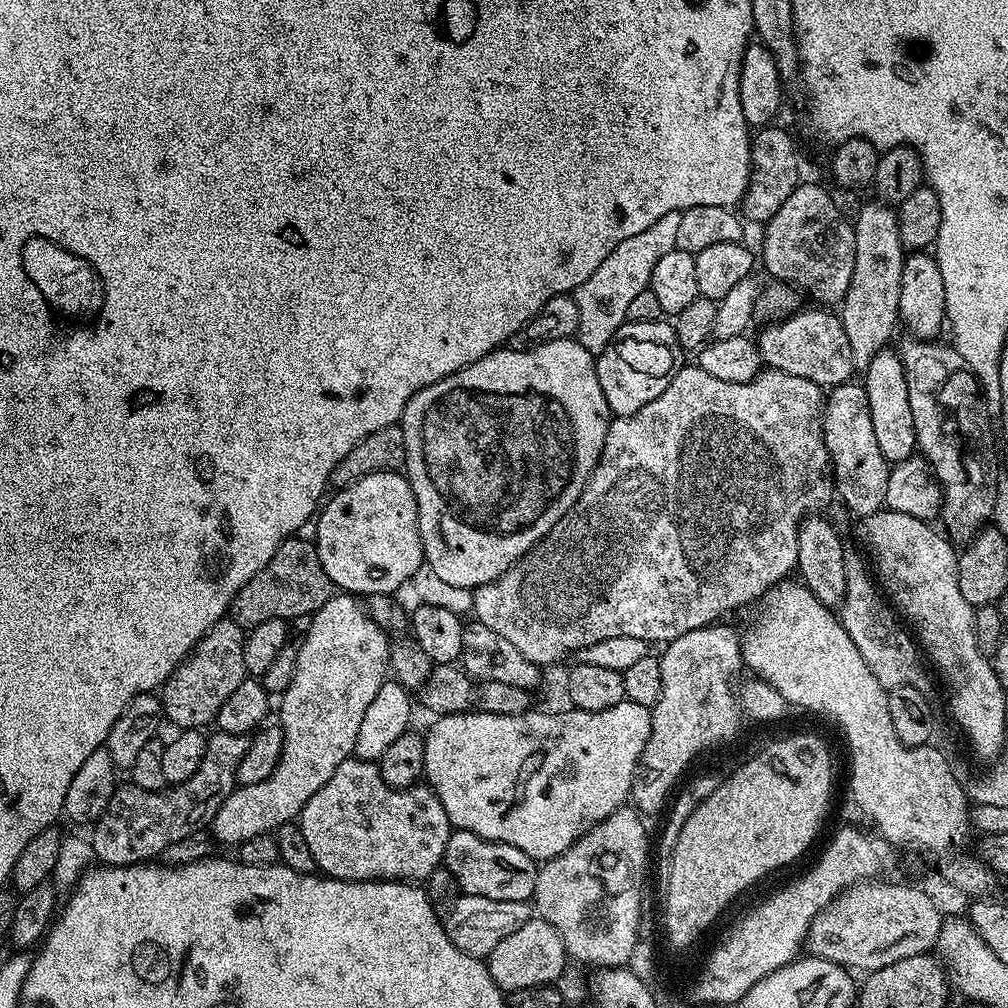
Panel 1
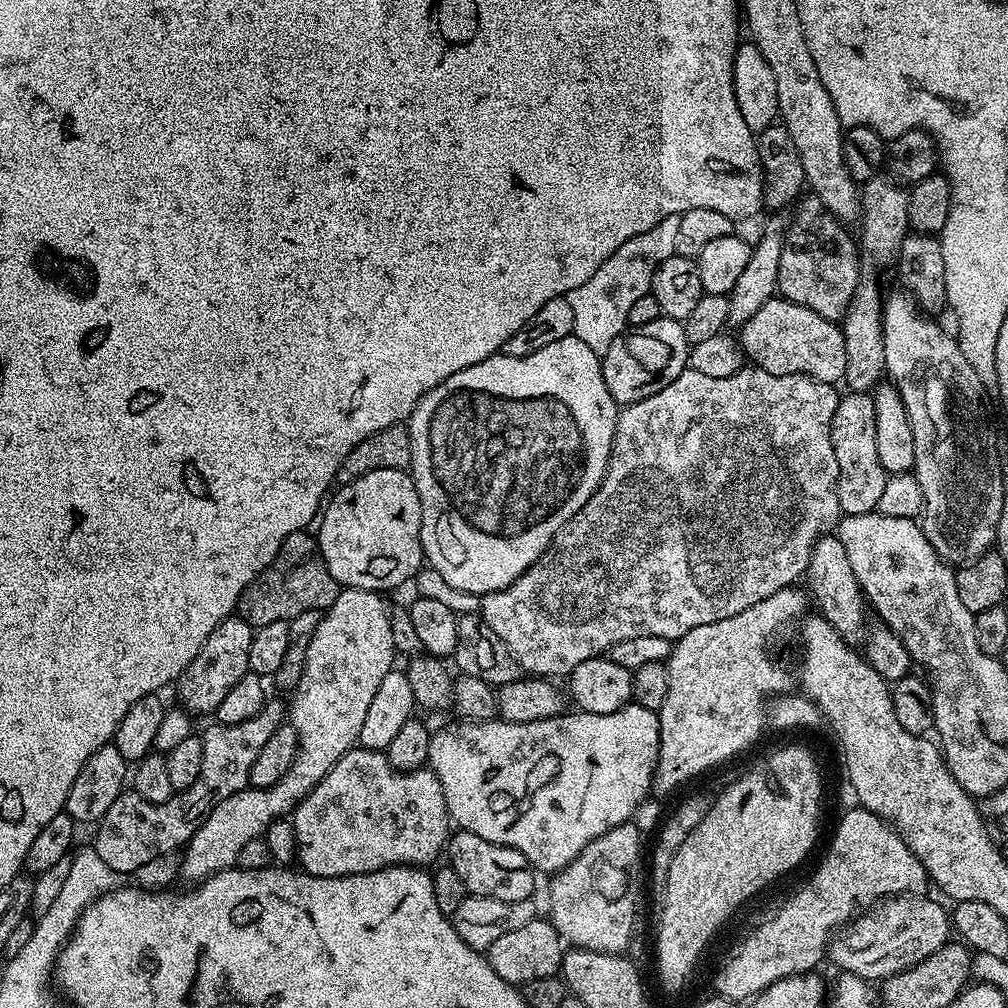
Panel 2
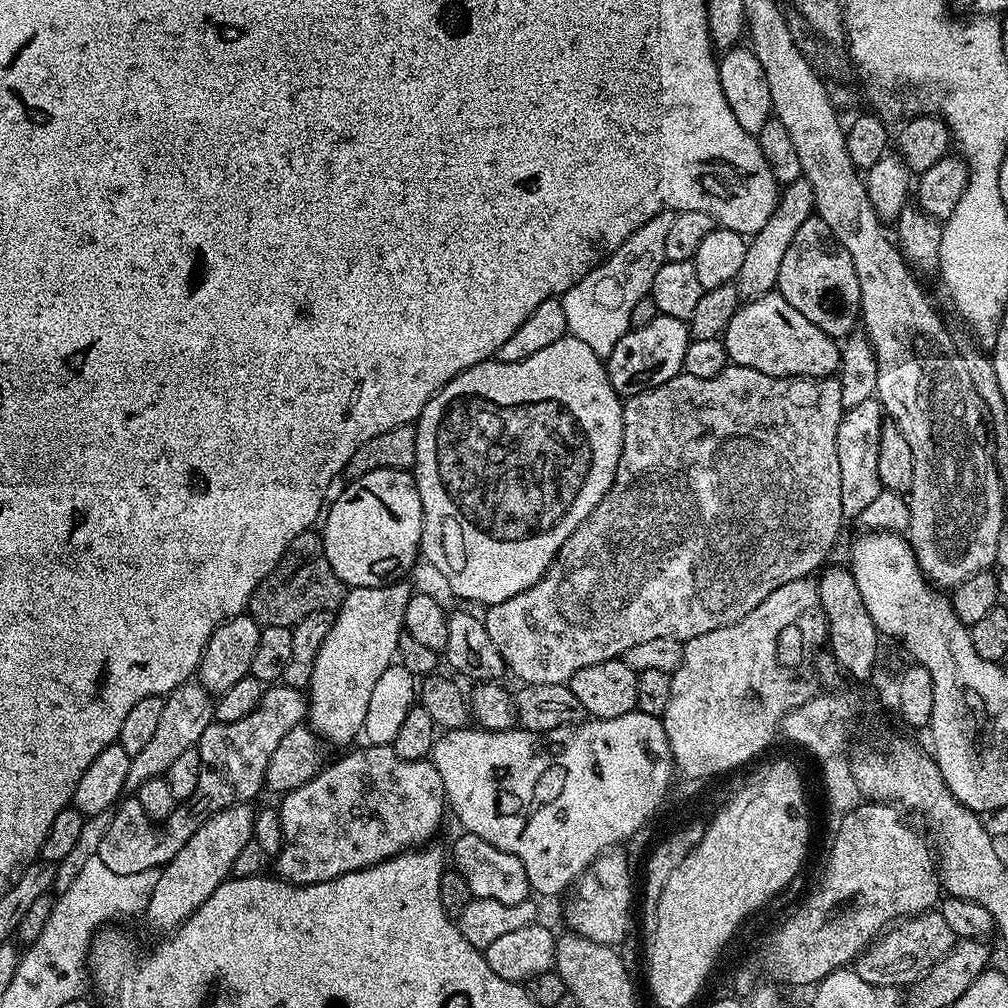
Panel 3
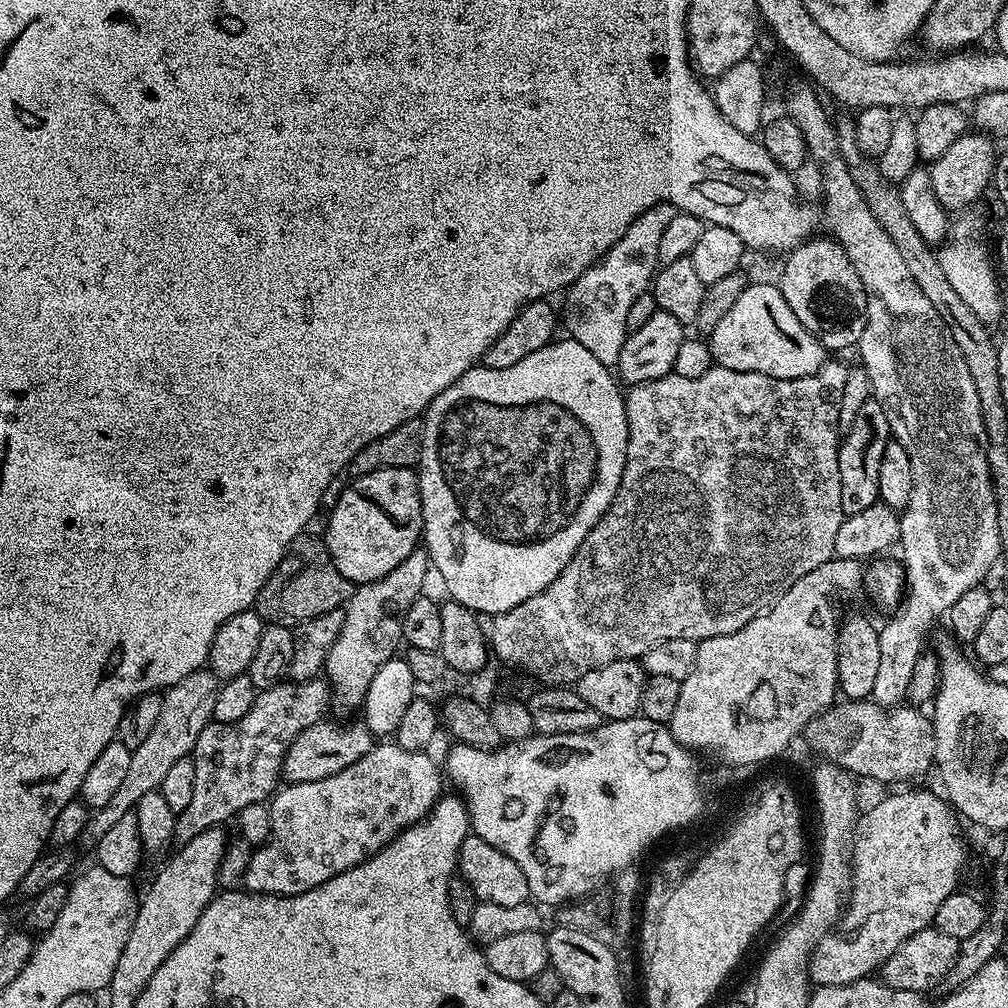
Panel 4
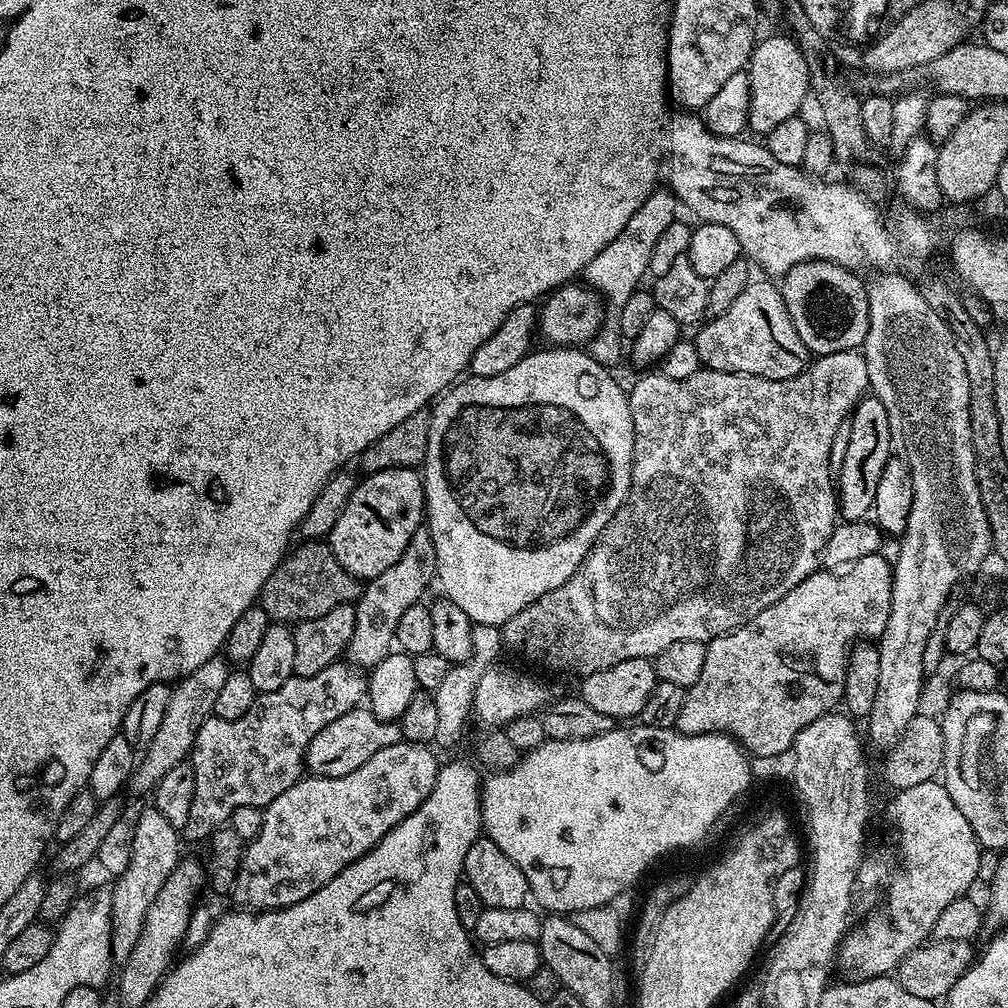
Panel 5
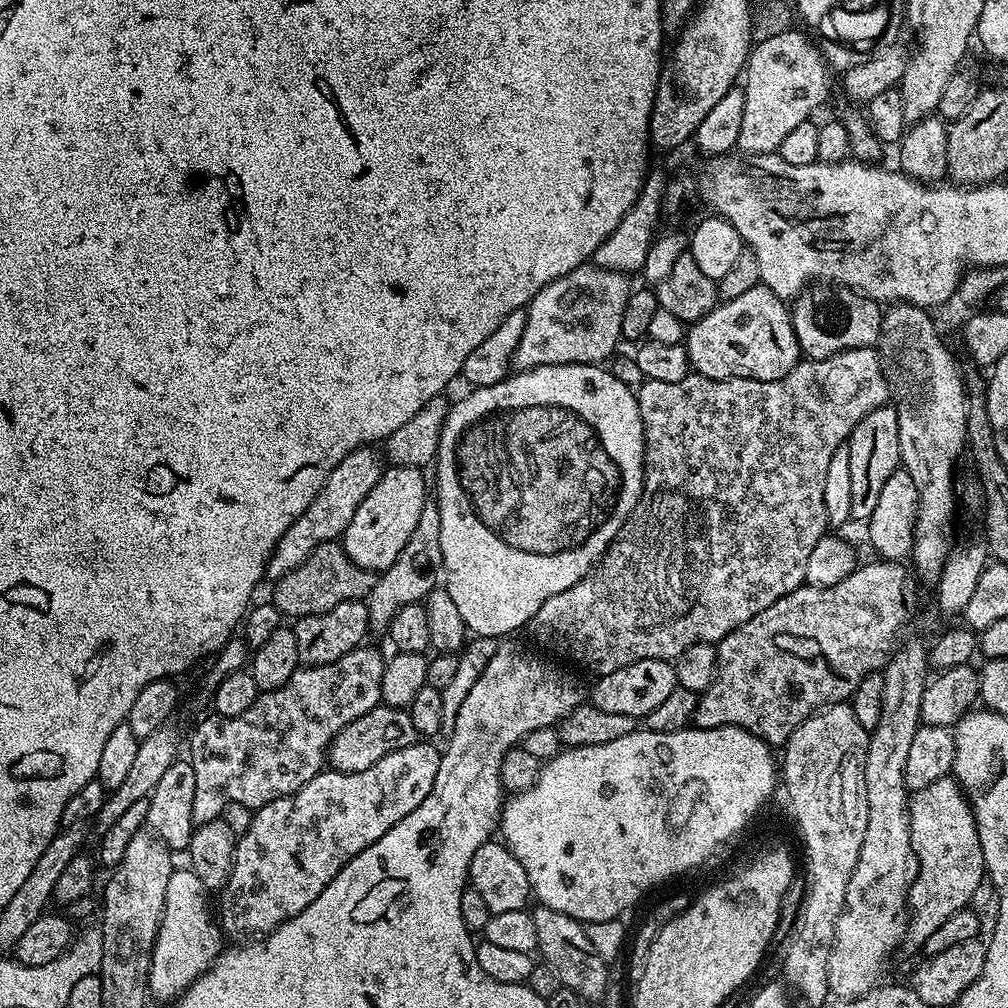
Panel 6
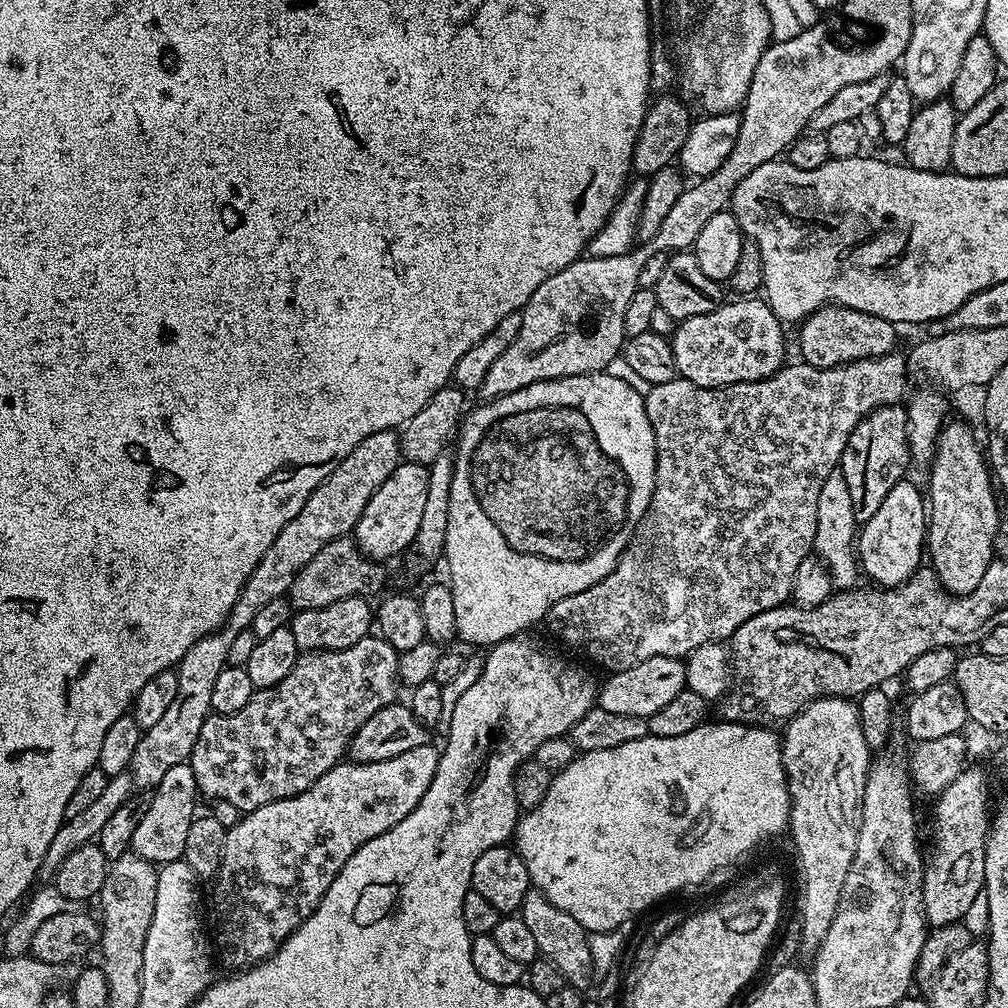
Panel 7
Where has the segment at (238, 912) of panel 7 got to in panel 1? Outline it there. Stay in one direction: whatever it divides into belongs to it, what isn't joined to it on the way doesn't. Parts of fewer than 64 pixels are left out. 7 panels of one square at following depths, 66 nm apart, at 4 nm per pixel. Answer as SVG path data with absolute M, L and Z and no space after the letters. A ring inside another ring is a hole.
M355 758L342 762L342 766L334 770L334 778L306 802L299 814L298 825L314 854L317 869L334 880L427 881L428 876L443 865L446 842L450 842L454 831L446 810L442 810L442 802L438 802L431 788L391 788L382 782L379 763Z

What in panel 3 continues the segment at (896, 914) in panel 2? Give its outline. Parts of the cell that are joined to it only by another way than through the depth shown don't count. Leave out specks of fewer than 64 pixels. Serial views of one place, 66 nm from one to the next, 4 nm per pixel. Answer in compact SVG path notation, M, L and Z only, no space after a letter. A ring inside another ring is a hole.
M938 910L921 912L919 916L909 916L899 921L873 940L856 957L854 970L860 975L862 982L900 990L921 980L952 949L952 943L956 939L958 937L950 930L946 918L942 918Z

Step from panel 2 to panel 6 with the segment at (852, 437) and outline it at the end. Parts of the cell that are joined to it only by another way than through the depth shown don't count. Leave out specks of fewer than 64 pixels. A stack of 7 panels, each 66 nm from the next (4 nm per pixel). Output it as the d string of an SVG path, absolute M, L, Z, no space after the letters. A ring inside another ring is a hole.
M885 406L874 409L848 437L850 450L850 510L852 520L867 521L870 514L874 514L874 505L878 503L878 493L886 483L886 478L894 474L894 470L901 467L900 447L898 446L898 414L895 407Z

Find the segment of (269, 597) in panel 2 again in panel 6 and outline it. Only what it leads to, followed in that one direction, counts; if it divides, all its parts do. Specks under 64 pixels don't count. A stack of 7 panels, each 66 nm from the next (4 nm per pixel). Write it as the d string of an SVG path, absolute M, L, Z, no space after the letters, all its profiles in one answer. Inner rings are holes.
M331 540L318 545L312 553L294 570L271 585L270 602L280 611L281 617L299 618L310 614L326 614L338 602L364 600L376 585L377 573L358 566L346 554L343 543Z

